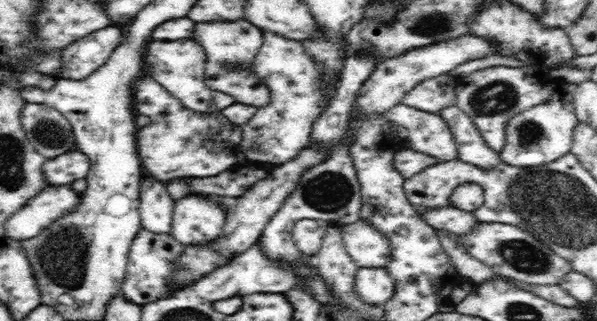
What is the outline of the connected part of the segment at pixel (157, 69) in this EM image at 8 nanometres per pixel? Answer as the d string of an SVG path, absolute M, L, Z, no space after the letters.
M154 41L152 45L146 47L146 73L152 76L172 97L175 97L184 108L202 114L221 113L226 107L230 107L237 101L232 101L233 97L221 91L212 91L204 83L204 63L206 63L206 53L204 49L192 41Z

